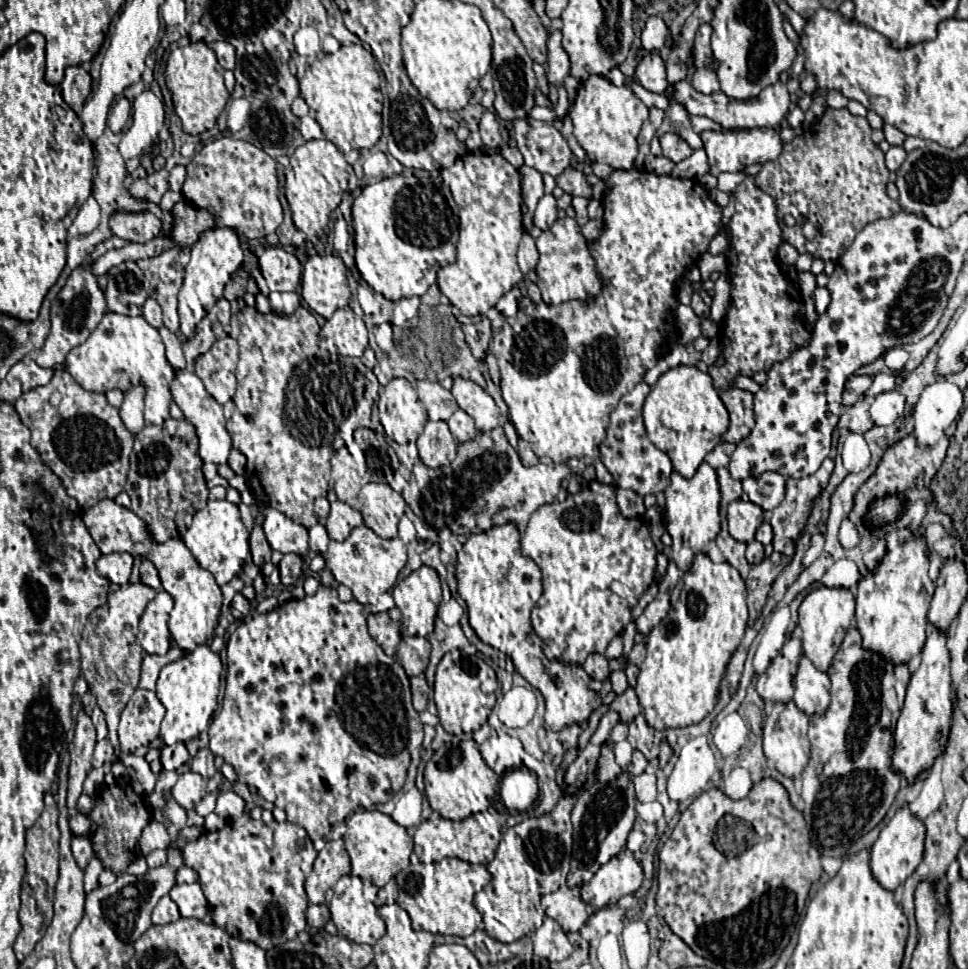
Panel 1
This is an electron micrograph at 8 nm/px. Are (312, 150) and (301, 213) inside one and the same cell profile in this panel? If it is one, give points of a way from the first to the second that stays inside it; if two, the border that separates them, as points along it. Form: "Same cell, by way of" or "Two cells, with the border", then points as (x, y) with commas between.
Same cell, by way of (311, 162), (300, 186), (298, 200)

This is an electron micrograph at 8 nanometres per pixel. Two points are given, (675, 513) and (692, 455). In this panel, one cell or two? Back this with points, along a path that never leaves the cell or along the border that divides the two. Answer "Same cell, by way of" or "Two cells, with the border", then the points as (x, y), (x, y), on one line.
Two cells, with the border (673, 471), (676, 471), (676, 473), (679, 473), (686, 479), (691, 479), (700, 468), (700, 465), (705, 462)

